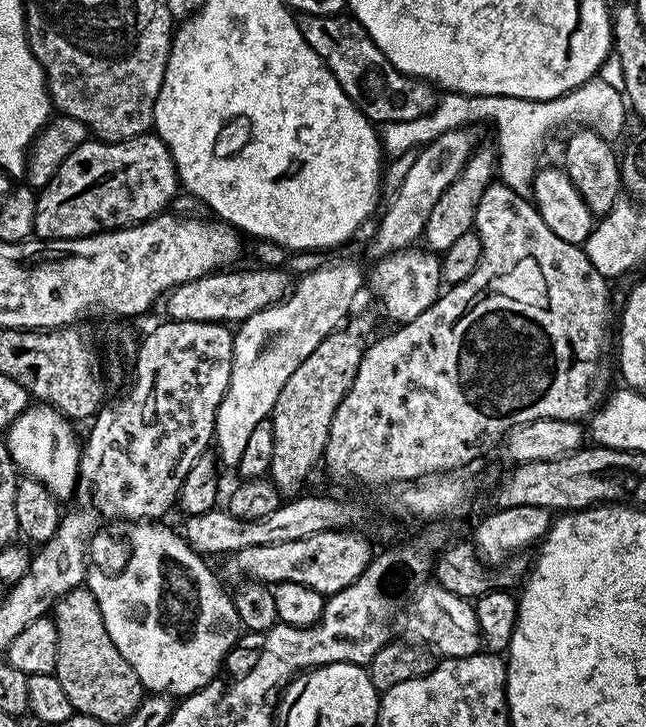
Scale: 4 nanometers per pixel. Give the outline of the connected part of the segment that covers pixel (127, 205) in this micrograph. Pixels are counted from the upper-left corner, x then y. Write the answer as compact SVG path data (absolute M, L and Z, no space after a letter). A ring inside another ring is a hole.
M155 134L118 142L89 138L62 161L50 184L52 193L45 200L43 197L39 215L58 215L68 196L72 196L77 214L84 216L83 231L88 234L111 230L117 225L143 224L161 215L167 209L164 207L178 196L172 155ZM112 216L116 216L116 220Z

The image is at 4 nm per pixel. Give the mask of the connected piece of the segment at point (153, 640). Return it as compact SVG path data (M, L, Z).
M140 522L131 529L132 544L136 544L136 552L132 552L132 616L108 616L106 634L110 634L110 642L130 662L134 674L141 685L152 694L187 694L196 691L209 683L212 671L225 663L225 657L237 643L238 610L236 601L220 589L211 570L209 562L196 552L181 536L175 536L160 522Z

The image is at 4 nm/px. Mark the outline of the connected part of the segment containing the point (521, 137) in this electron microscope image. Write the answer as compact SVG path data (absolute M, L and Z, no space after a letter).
M602 76L592 77L574 91L550 100L520 99L508 95L463 95L447 91L426 115L385 125L382 130L382 148L387 155L400 156L416 145L418 148L427 145L448 130L461 129L470 124L466 122L494 122L496 129L506 131L506 135L500 137L496 145L497 173L501 183L530 186L538 170L536 158L532 155L534 148L538 140L544 139L550 130L566 120L574 119L595 131L606 142L614 144L624 132L626 114L628 108L623 91L615 83L613 85L602 79Z

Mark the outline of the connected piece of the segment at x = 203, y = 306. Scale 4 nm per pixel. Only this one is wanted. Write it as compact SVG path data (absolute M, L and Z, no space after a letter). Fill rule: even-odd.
M248 268L245 272L221 270L210 276L180 284L167 293L164 316L170 320L189 320L190 322L225 323L229 326L258 314L258 310L268 308L283 300L289 291L288 276L276 268Z

